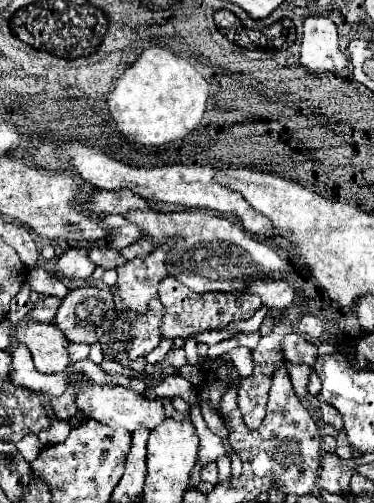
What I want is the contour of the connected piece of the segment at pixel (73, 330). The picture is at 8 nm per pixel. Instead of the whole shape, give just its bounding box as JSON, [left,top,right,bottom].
[56,287,116,343]

